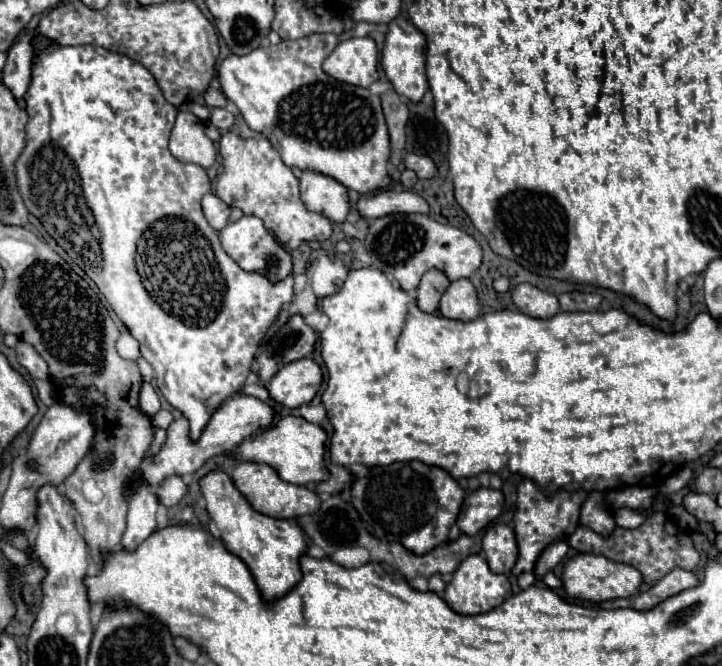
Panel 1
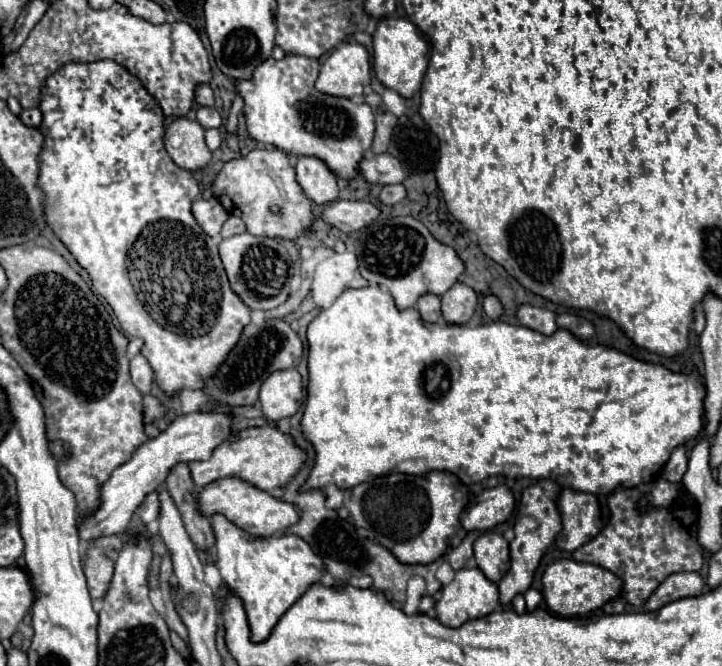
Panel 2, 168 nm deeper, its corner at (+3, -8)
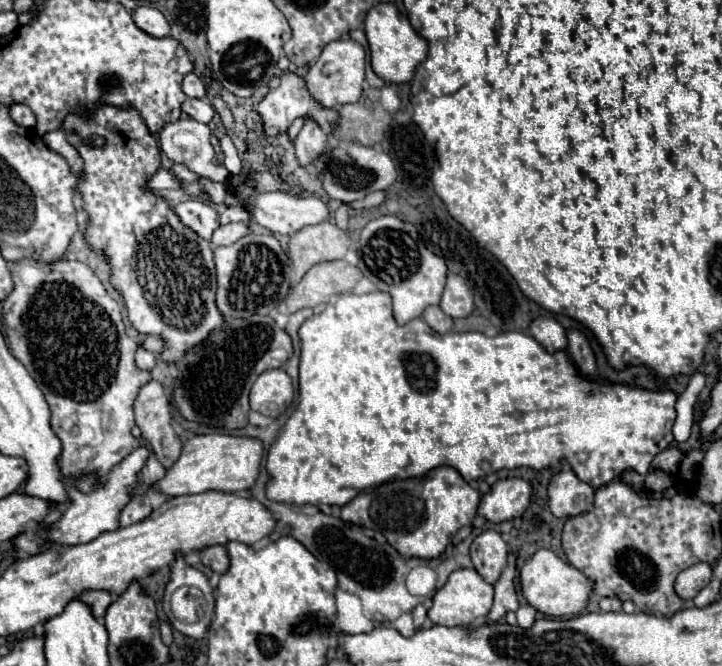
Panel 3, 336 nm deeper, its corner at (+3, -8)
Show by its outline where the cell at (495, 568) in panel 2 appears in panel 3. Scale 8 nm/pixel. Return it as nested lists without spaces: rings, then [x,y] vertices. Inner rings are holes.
[[[484,530],[474,538],[470,546],[470,558],[474,562],[476,572],[490,584],[494,584],[502,570],[506,568],[508,546],[496,530]]]

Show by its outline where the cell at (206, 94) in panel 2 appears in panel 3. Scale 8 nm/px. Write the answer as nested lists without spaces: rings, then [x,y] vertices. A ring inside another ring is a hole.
[[[190,72],[188,76],[184,76],[182,90],[184,90],[184,94],[190,96],[190,98],[204,98],[204,96],[206,96],[206,88],[204,88],[202,80],[200,80],[194,72]]]

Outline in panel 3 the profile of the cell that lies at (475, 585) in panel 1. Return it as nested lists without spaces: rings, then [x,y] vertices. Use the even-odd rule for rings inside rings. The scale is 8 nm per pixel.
[[[460,568],[454,570],[448,578],[448,582],[434,594],[432,598],[432,608],[428,610],[428,618],[434,624],[442,626],[464,626],[470,628],[478,624],[492,608],[492,584],[488,584],[474,568]]]

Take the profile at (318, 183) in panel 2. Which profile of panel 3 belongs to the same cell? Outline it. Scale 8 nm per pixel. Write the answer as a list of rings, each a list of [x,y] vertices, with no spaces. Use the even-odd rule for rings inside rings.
[[[306,120],[300,134],[294,140],[294,148],[300,164],[304,166],[312,164],[312,160],[320,156],[320,152],[324,152],[326,142],[328,142],[326,132],[314,120]]]

